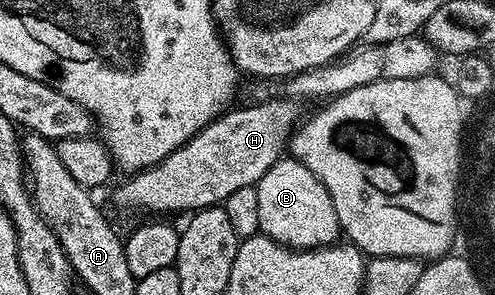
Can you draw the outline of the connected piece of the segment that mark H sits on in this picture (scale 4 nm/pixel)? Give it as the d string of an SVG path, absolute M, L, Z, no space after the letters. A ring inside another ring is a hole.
M280 97L246 106L224 111L184 147L169 153L157 165L124 178L127 180L115 191L116 201L135 211L194 213L202 207L222 204L236 189L258 185L261 177L288 150L291 134L301 119L300 104Z

